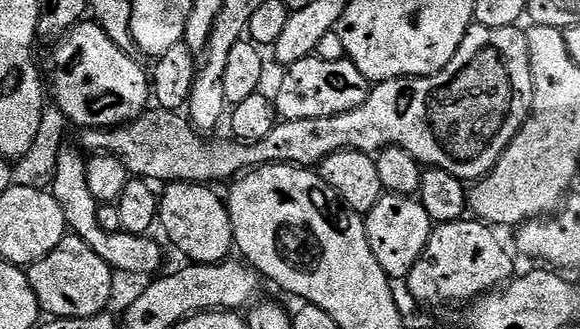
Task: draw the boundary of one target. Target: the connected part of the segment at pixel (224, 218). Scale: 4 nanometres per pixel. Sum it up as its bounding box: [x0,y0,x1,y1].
[159,183,233,263]

